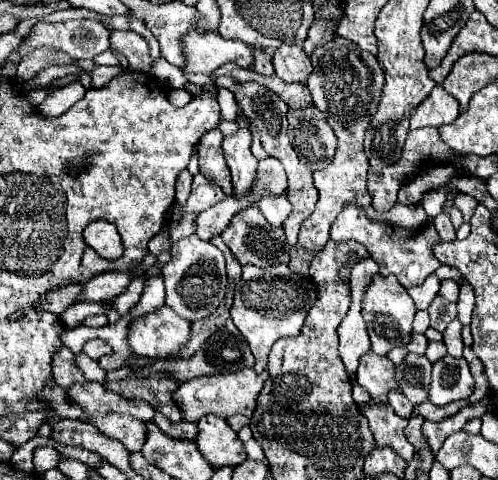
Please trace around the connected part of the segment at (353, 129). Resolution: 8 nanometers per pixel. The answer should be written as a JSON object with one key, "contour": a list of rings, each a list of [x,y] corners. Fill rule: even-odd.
{"contour":[[[334,37],[324,47],[316,49],[310,59],[314,71],[306,81],[306,87],[312,93],[314,105],[326,115],[330,127],[334,129],[338,137],[338,149],[334,161],[326,169],[314,171],[314,187],[318,189],[320,199],[316,203],[314,213],[302,223],[298,243],[290,249],[288,267],[298,275],[308,273],[310,261],[330,239],[330,225],[334,223],[334,219],[338,217],[338,213],[346,203],[354,203],[358,207],[372,205],[372,195],[368,193],[368,185],[366,185],[368,159],[364,155],[362,145],[370,119],[378,109],[382,87],[384,87],[384,71],[378,63],[378,57],[368,51],[362,51],[356,43],[344,37]]]}

